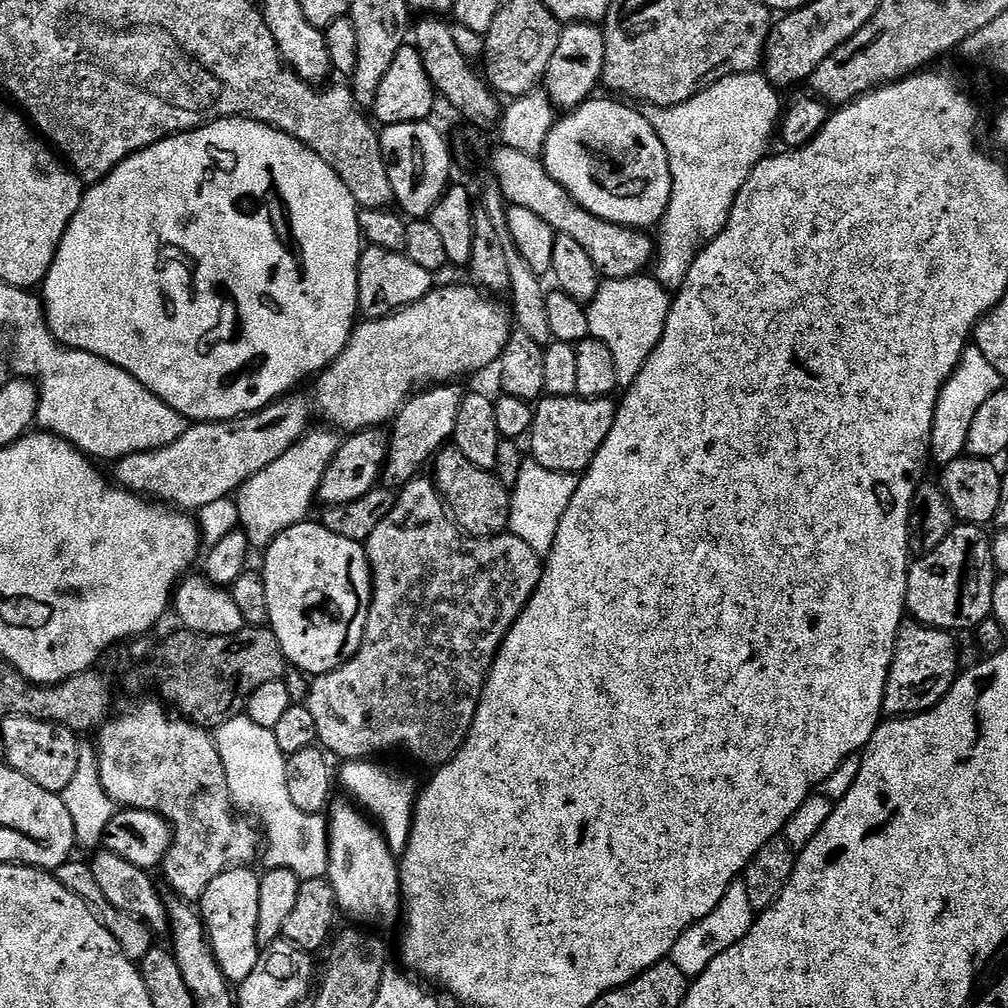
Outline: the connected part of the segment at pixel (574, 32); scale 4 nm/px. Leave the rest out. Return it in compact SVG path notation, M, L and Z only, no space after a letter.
M568 22L560 29L560 41L550 57L550 66L544 75L543 91L547 92L556 110L579 108L587 100L593 99L592 92L602 84L604 63L606 62L606 42L604 29L596 22Z

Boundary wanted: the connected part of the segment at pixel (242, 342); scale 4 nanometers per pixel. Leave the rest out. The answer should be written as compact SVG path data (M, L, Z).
M230 116L226 120L215 120L213 124L203 124L202 127L194 129L192 132L180 132L176 136L168 136L164 140L158 141L154 146L143 148L141 152L135 152L130 158L126 158L115 168L105 180L98 184L91 185L84 193L84 201L80 204L78 214L68 223L66 234L56 251L54 262L46 274L42 285L42 303L44 305L44 315L48 317L48 329L56 336L56 341L65 348L71 348L78 352L89 352L130 374L150 394L162 398L166 406L178 410L184 419L189 422L211 422L214 420L237 420L240 416L249 416L251 412L261 412L268 404L282 396L289 395L293 391L295 384L300 384L304 379L315 377L324 371L329 364L332 364L338 354L348 345L349 338L352 337L352 330L358 323L358 266L360 265L360 254L362 251L362 237L360 234L360 212L356 199L346 190L346 182L314 154L302 142L298 142L290 134L279 132L277 128L271 128L269 124L263 124L257 120L246 120L243 116Z

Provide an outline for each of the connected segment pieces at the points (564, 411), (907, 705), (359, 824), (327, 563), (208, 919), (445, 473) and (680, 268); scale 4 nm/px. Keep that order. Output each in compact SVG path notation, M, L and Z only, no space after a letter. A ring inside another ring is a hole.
M575 394L545 395L535 405L532 414L531 459L537 464L546 466L546 470L573 474L587 472L594 462L596 451L602 446L602 442L606 442L606 434L610 434L614 426L617 407L617 401L612 398L587 400Z
M911 618L901 620L896 632L892 669L888 672L884 691L883 715L888 718L903 718L929 712L952 689L960 671L956 636L953 633L919 624Z
M339 798L335 799L329 807L326 818L328 822L328 875L326 878L331 882L331 885L334 888L337 909L343 914L343 917L345 914L346 917L354 921L351 923L354 923L358 926L368 926L364 924L372 924L374 922L378 924L390 924L393 922L395 917L396 919L399 917L404 902L403 896L401 894L399 859L389 846L388 840L385 838L384 832L381 831L379 825L374 823L357 805L354 805L347 799L344 800L339 800Z
M303 522L288 528L263 553L268 624L293 669L315 678L341 668L362 646L366 618L372 601L372 571L364 544L330 534L323 523Z
M251 867L227 868L202 894L198 901L198 911L204 921L204 931L208 933L208 944L212 947L214 958L222 974L233 985L241 984L254 966L262 945L258 942L258 890L260 876L252 873Z
M445 446L436 453L431 465L436 489L448 505L448 511L455 523L467 535L481 538L495 538L509 531L508 519L512 509L509 489L492 472L482 470L466 458L455 446Z
M755 71L722 78L714 82L714 86L702 90L694 98L673 108L653 104L639 105L638 110L642 118L646 118L646 122L654 126L654 134L658 134L662 146L666 146L672 189L668 208L658 225L660 240L658 236L654 244L654 269L656 268L657 281L654 277L648 276L649 274L621 280L604 280L596 297L587 305L591 339L602 342L602 346L609 348L610 354L614 357L614 370L618 370L618 385L630 386L636 381L642 366L646 366L650 354L654 354L666 330L666 318L672 309L673 297L670 292L668 296L664 288L678 290L682 286L698 254L711 240L718 238L718 234L722 234L732 213L736 196L750 178L752 171L756 169L756 165L765 159L769 151L768 143L771 142L772 136L774 140L774 133L782 116L780 96L781 93L773 88L768 79L759 71Z

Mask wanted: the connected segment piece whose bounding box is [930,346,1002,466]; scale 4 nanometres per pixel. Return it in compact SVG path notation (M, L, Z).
M974 346L965 348L954 374L950 374L950 378L942 386L934 410L930 456L935 463L937 460L937 465L943 466L965 455L966 438L970 430L970 422L974 422L974 414L978 414L982 402L986 402L990 394L1001 391L1001 388L1002 381L998 370L994 370L994 366L990 366L986 358L982 358L982 350Z

